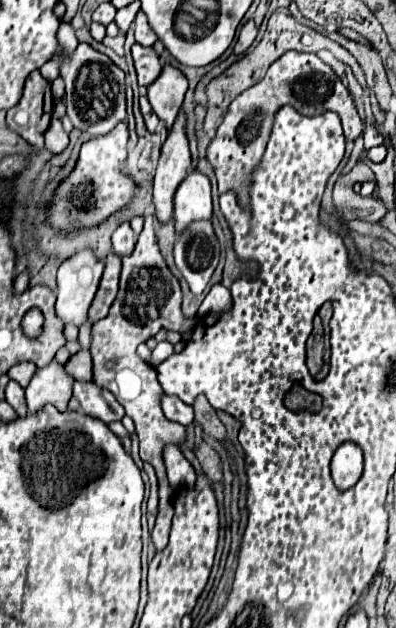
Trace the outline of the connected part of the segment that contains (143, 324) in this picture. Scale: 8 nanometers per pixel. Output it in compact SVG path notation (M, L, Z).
M145 216L143 232L135 244L135 250L123 258L123 272L119 282L119 294L111 304L107 318L93 324L93 342L91 342L91 356L93 356L93 370L95 370L95 384L109 388L114 396L125 408L127 416L135 422L135 432L139 438L139 456L143 462L149 462L155 468L159 478L159 512L155 520L155 528L151 532L151 540L157 550L163 550L169 540L169 524L173 518L171 506L171 486L167 482L165 464L163 464L163 448L167 444L181 444L185 440L185 428L165 420L161 406L157 400L163 394L161 384L157 382L157 372L147 362L137 356L137 346L147 338L155 336L159 330L173 330L181 336L193 328L195 320L185 318L181 312L181 286L179 280L167 268L159 246L157 236L153 230L153 216Z

